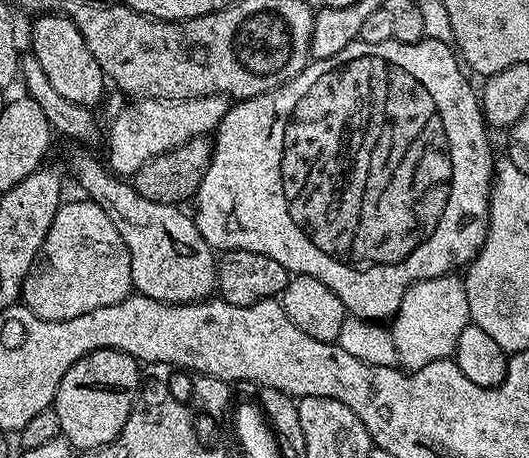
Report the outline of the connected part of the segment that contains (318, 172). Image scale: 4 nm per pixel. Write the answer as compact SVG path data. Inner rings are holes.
M358 38L351 46L339 50L339 54L331 54L331 58L313 60L298 76L291 78L291 82L279 85L272 92L236 101L217 127L217 141L212 141L209 165L197 188L195 223L199 234L214 250L251 250L267 254L267 258L275 258L275 262L283 265L290 274L319 278L319 282L343 302L349 316L374 322L388 321L396 316L401 296L410 284L464 269L484 246L495 153L489 145L491 132L481 112L481 101L468 78L462 61L446 41L424 39L404 44L391 39L372 44Z

